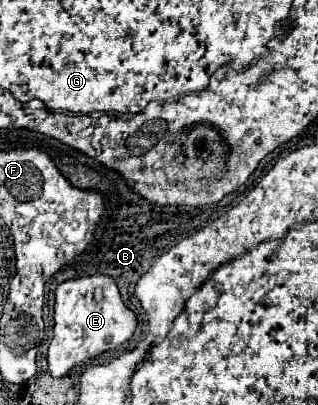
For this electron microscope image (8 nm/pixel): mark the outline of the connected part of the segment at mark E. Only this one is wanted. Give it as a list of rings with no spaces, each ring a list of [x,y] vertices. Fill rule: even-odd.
[[[82,276],[56,288],[54,338],[48,348],[48,370],[54,378],[66,376],[76,364],[94,358],[126,342],[136,330],[134,312],[122,302],[120,290],[110,276]]]

